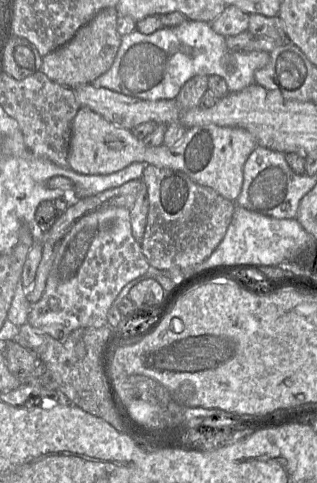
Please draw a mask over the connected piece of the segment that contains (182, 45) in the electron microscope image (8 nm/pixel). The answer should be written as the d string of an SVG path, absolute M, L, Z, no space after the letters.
M187 19L178 26L163 27L152 34L143 34L134 30L122 36L120 47L110 69L91 84L142 100L157 101L176 99L182 86L192 77L218 75L226 81L229 92L238 92L255 83L255 72L265 67L269 60L269 53L264 51L232 52L226 46L226 37L217 34L211 23Z

